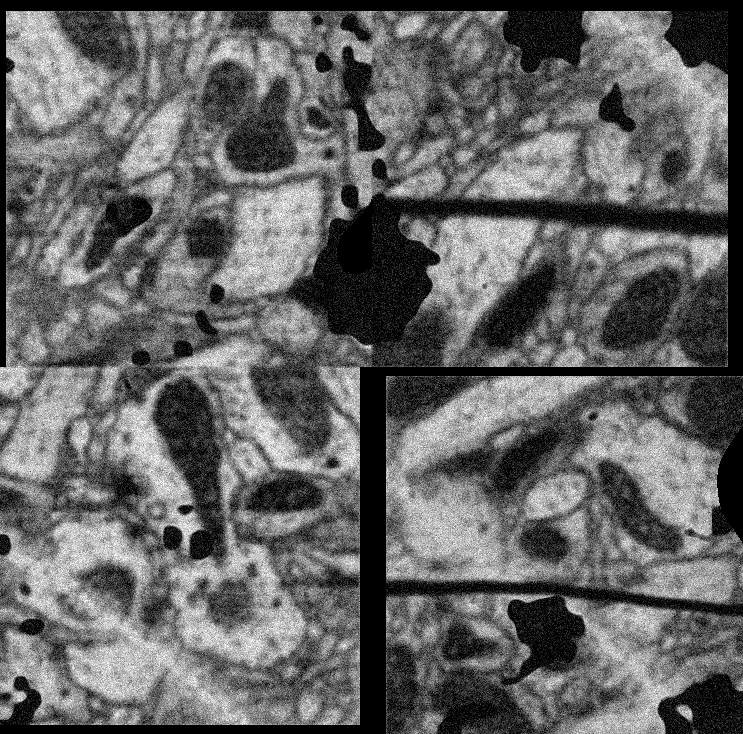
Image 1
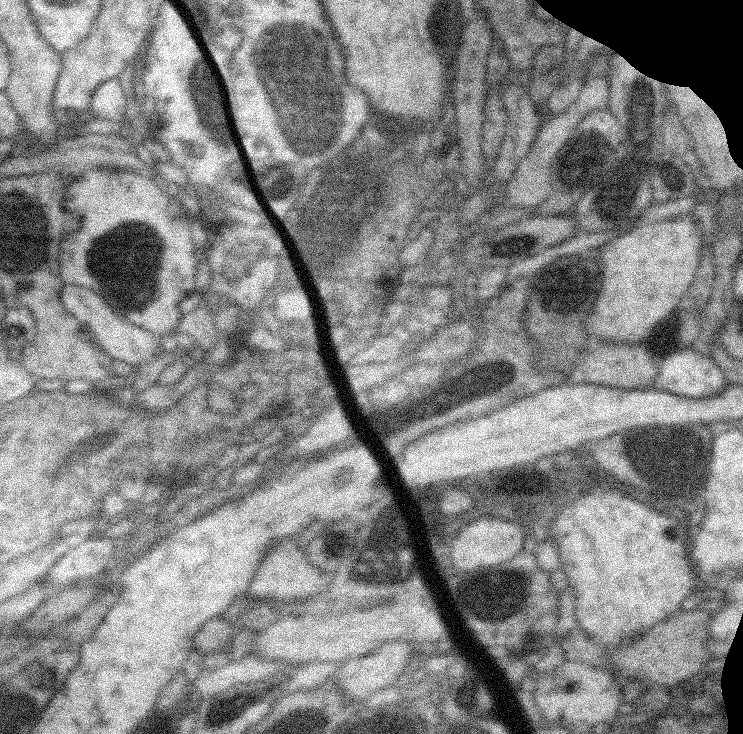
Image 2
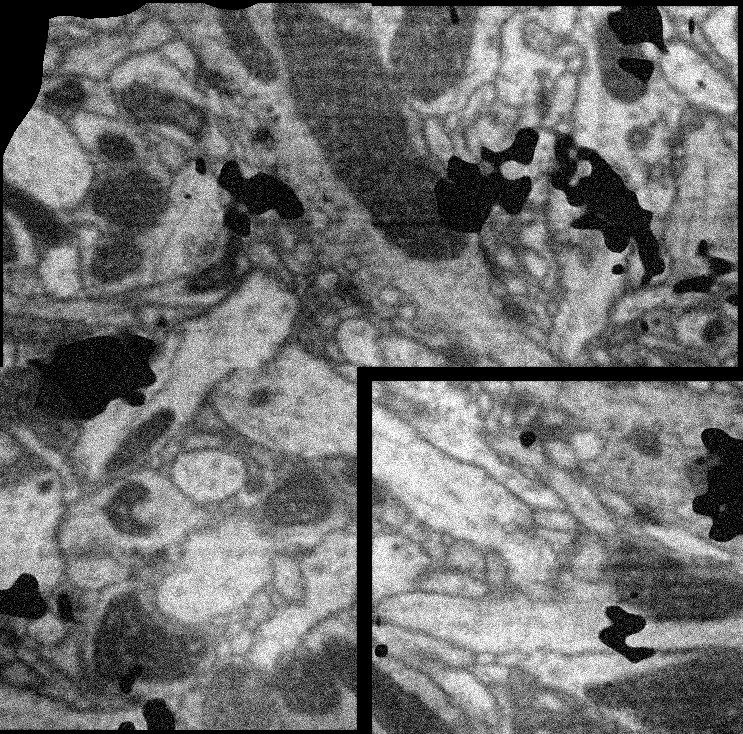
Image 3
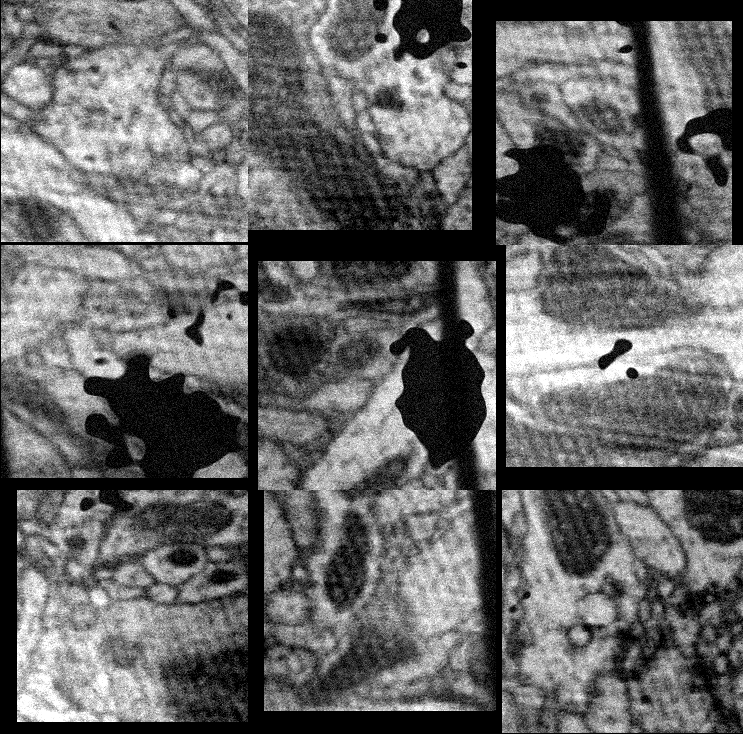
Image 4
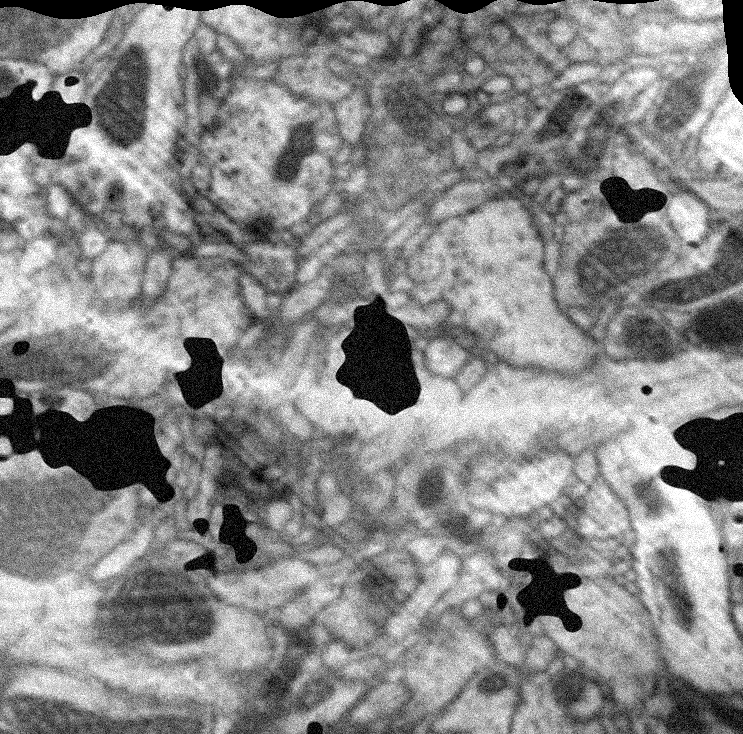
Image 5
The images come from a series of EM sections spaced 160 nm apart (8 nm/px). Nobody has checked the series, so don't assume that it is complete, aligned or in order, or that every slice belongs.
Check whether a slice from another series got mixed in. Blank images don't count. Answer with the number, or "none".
none

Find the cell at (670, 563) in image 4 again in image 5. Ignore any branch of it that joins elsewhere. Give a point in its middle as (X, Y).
(67, 91)

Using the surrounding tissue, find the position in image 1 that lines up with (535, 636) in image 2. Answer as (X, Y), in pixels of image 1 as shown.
(605, 578)

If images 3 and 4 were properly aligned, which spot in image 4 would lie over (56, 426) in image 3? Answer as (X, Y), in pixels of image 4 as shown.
(306, 444)

